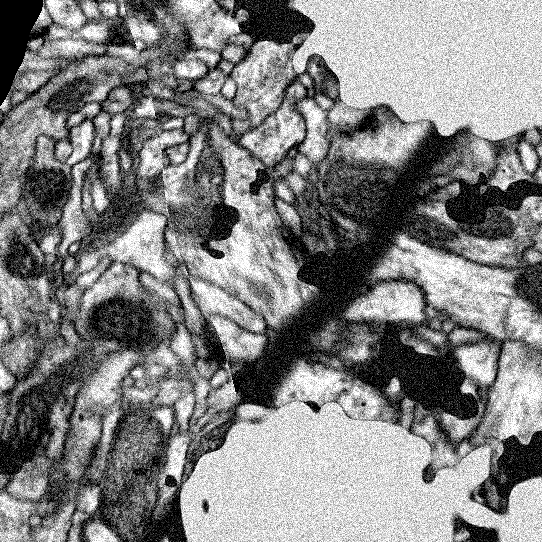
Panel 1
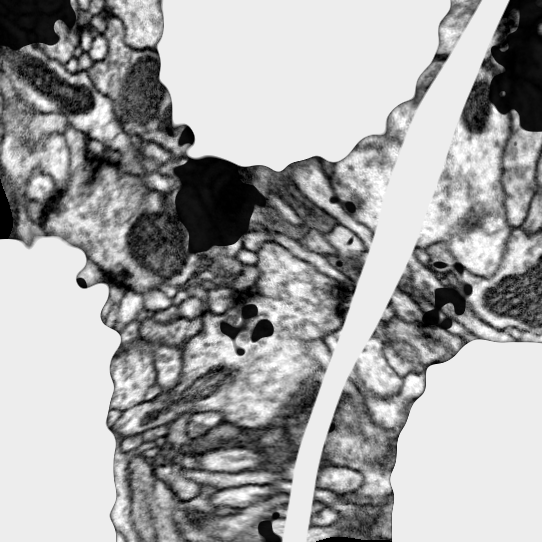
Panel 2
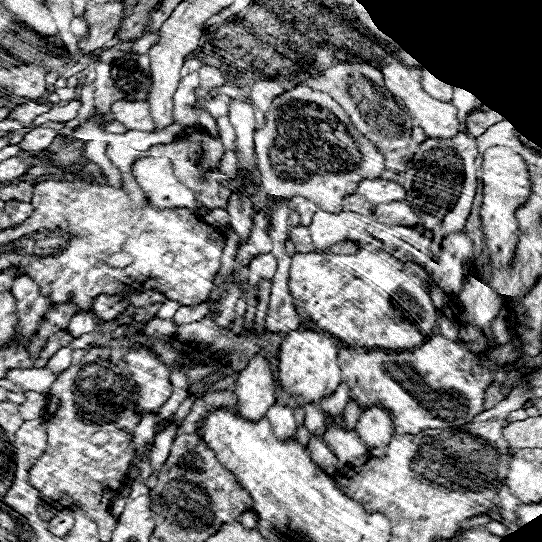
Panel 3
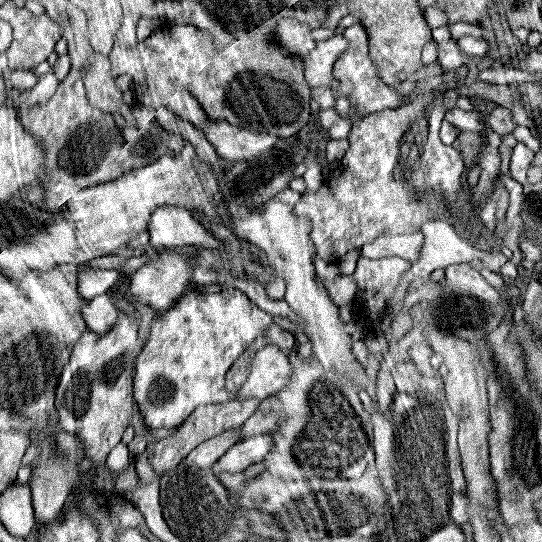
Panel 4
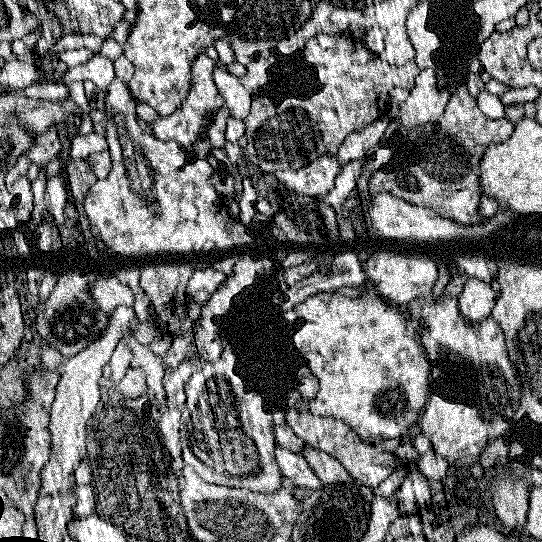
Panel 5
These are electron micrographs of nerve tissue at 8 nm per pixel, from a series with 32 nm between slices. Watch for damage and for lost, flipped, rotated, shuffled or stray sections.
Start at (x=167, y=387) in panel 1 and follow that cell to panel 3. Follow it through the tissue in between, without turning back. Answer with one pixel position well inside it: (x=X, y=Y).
(x=210, y=77)

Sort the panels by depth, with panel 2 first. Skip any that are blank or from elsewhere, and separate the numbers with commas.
2, 3, 5, 4, 1

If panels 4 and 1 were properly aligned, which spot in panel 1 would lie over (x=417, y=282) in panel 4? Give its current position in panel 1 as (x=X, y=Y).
(x=169, y=290)

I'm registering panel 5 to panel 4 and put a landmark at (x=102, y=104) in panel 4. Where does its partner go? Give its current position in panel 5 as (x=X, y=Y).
(x=425, y=117)

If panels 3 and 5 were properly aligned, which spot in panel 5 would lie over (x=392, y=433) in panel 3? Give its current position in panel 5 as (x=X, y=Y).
(x=491, y=312)

